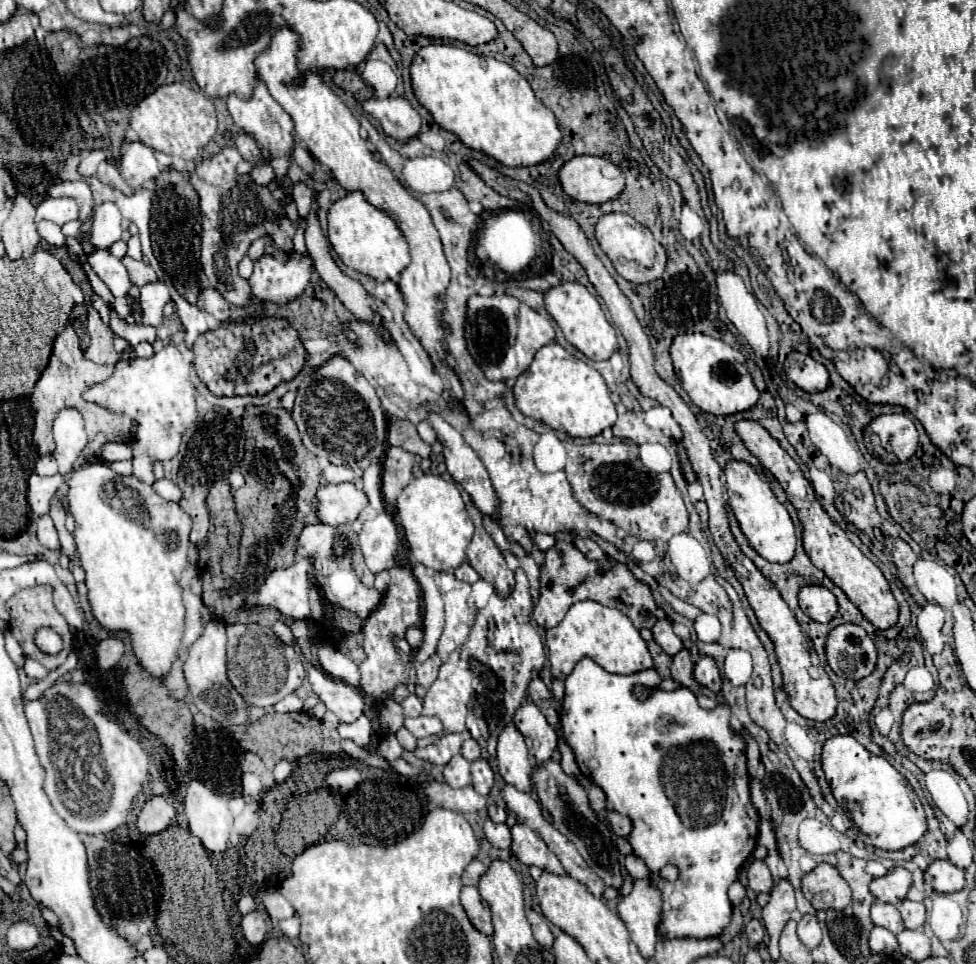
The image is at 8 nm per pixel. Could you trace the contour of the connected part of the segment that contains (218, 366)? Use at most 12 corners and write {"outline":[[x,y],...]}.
{"outline":[[282,317],[224,323],[194,343],[218,397],[266,395],[306,365]]}

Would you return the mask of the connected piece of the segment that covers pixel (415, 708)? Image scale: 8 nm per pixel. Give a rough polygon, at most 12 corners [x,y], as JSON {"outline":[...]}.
{"outline":[[410,695],[402,701],[404,715],[418,717],[423,709],[422,699]]}

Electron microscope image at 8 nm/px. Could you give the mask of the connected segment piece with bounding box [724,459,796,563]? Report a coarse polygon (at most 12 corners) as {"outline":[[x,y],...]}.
{"outline":[[746,461],[724,469],[730,507],[770,563],[794,557],[796,529]]}

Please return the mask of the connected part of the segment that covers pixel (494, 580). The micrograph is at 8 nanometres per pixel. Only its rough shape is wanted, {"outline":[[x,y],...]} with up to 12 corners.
{"outline":[[476,505],[466,509],[476,533],[466,559],[500,595],[512,591],[514,571],[484,529]]}

